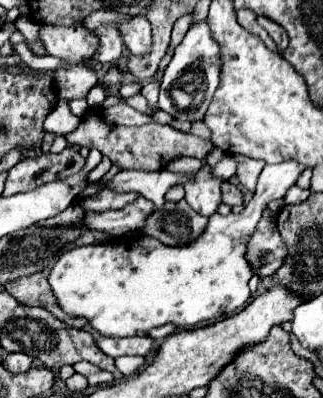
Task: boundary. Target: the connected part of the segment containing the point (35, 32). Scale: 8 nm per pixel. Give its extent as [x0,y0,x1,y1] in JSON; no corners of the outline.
[17,16,41,44]

